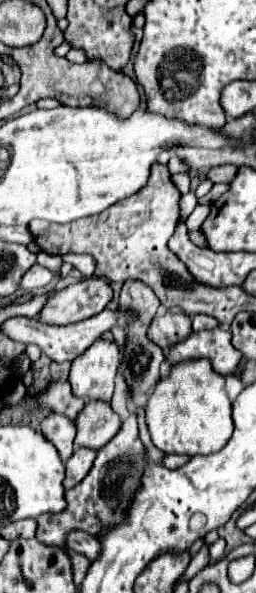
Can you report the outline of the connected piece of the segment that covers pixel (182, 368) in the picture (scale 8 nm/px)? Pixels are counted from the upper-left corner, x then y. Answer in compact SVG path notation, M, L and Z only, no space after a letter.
M186 360L172 366L170 376L160 380L146 404L146 424L152 442L166 454L212 454L218 452L232 436L230 400L224 388L224 376L210 368L210 362Z

